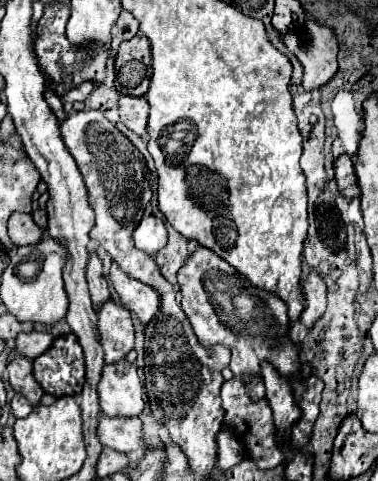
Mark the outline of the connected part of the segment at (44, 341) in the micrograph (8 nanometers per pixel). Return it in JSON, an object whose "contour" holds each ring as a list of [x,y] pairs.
{"contour":[[[47,331],[21,333],[17,337],[17,351],[19,351],[19,355],[25,355],[27,359],[35,359],[41,353],[45,353],[51,343],[53,343],[53,335]]]}

